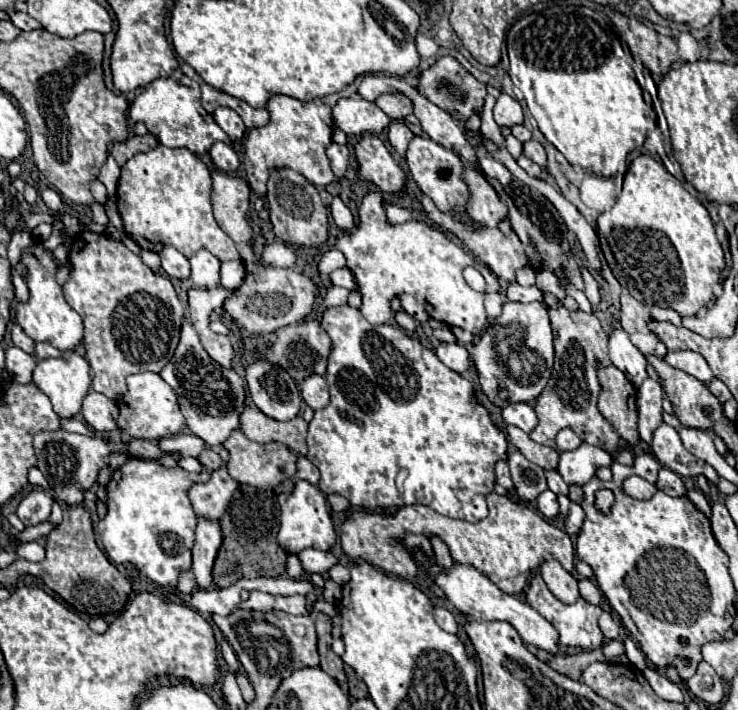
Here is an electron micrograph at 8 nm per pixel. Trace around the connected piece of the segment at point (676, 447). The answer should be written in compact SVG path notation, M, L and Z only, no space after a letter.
M663 424L655 430L653 434L653 454L657 456L657 460L667 466L669 470L673 470L677 476L691 478L691 476L699 476L705 474L709 482L717 482L717 472L701 458L695 458L693 454L689 454L677 434L677 430L669 424Z

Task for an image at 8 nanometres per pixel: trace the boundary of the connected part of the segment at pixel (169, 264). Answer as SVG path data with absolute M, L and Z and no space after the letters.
M165 246L161 252L161 266L163 270L171 276L171 278L179 278L179 280L187 280L189 278L189 260L177 252L173 246Z

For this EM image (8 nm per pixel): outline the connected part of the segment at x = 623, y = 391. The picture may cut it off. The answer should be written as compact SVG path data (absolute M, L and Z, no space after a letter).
M613 364L607 368L597 366L597 378L601 382L597 408L601 410L603 418L613 426L613 430L617 430L619 438L623 438L635 450L641 444L641 438L637 434L635 386Z

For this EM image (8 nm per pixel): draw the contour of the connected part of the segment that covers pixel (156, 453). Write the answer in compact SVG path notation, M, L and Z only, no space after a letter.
M129 440L129 454L137 458L161 458L159 446L147 440Z

